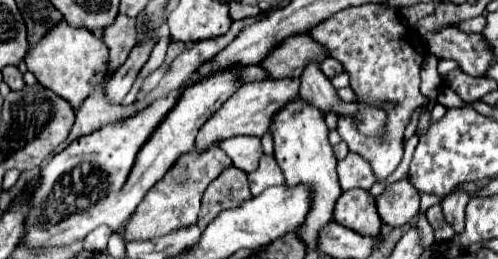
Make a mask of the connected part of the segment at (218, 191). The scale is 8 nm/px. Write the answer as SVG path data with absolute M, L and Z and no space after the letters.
M235 166L223 170L219 178L215 178L203 194L197 226L201 226L203 230L221 210L239 206L243 200L249 200L249 198L251 198L251 192L247 184L247 174Z

